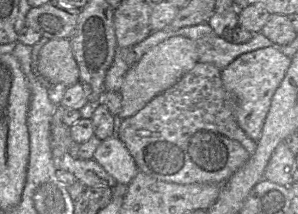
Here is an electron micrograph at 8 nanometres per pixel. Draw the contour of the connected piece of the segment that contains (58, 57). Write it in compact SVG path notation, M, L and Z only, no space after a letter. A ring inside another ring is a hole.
M50 39L45 41L38 54L37 73L49 84L61 83L69 87L80 81L79 68L73 55L70 39Z

